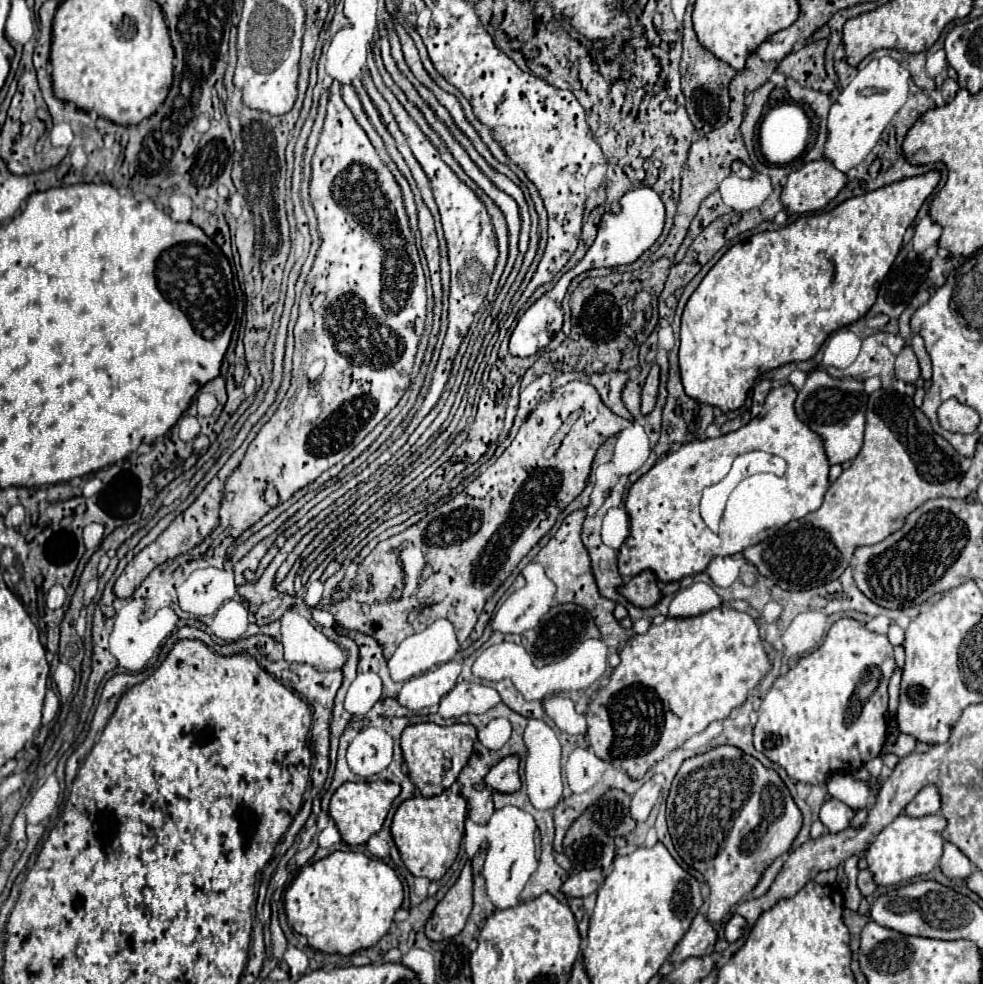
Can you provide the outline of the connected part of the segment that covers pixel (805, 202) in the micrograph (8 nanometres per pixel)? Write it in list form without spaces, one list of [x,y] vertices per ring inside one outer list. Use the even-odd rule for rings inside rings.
[[[818,159],[788,175],[780,199],[788,215],[814,213],[824,209],[844,185],[846,175],[838,173],[826,159]]]

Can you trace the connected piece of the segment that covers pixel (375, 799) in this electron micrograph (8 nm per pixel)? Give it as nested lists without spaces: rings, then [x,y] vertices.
[[[372,781],[372,783],[344,783],[330,801],[330,817],[336,821],[336,827],[342,839],[348,845],[362,845],[372,835],[382,829],[382,823],[392,807],[392,801],[400,795],[400,785],[390,781]]]

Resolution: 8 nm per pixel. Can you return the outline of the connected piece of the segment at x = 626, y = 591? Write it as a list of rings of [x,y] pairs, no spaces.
[[[642,571],[638,577],[630,577],[626,581],[626,585],[620,589],[620,593],[636,607],[648,609],[654,607],[656,603],[660,603],[662,599],[662,591],[658,585],[658,579],[654,573],[650,571]]]

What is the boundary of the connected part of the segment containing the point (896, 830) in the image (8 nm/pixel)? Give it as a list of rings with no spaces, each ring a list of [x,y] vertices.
[[[900,813],[888,827],[884,827],[878,833],[878,837],[870,843],[866,851],[868,869],[874,873],[876,885],[888,887],[888,885],[896,885],[912,877],[930,873],[942,857],[942,845],[944,845],[942,831],[944,829],[946,829],[946,819],[942,813],[926,815],[920,819]]]

